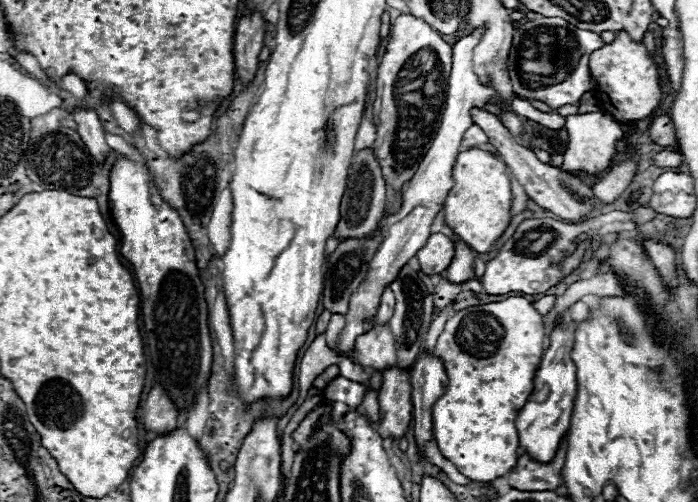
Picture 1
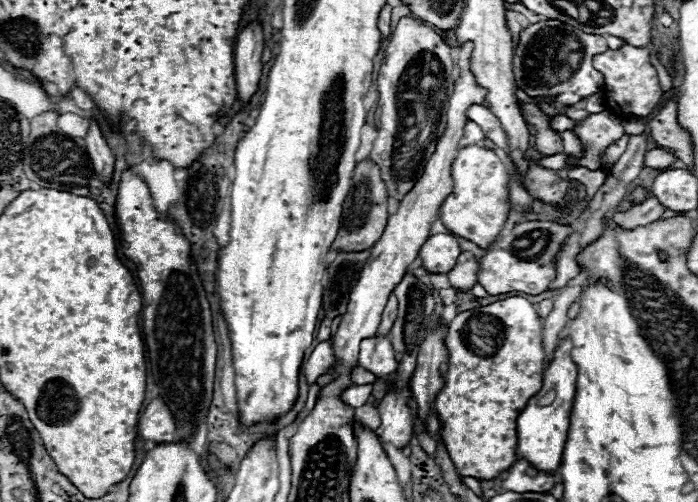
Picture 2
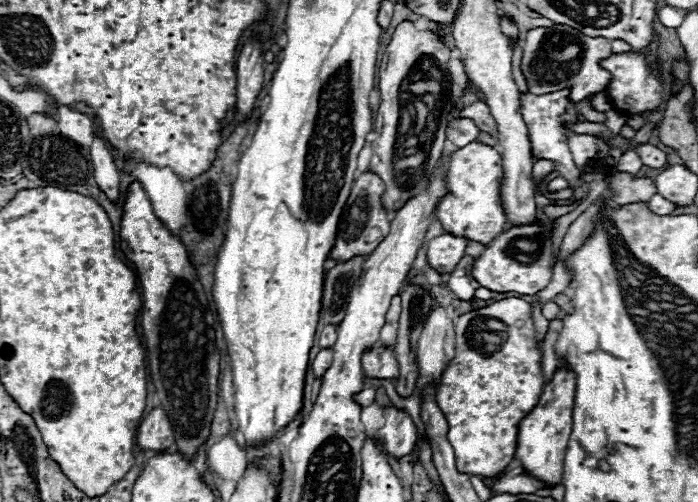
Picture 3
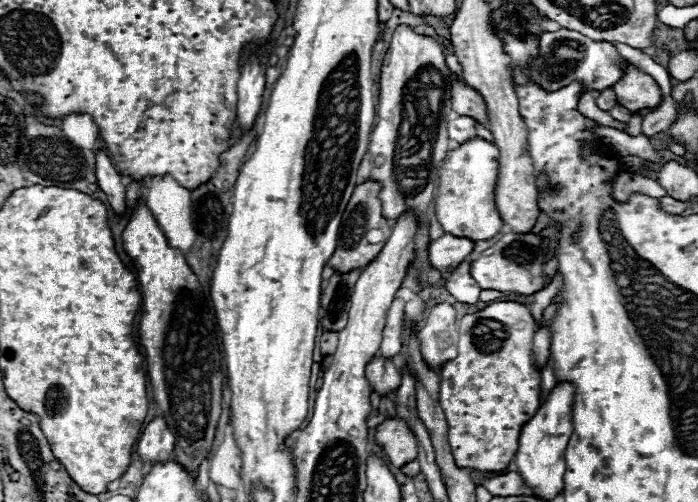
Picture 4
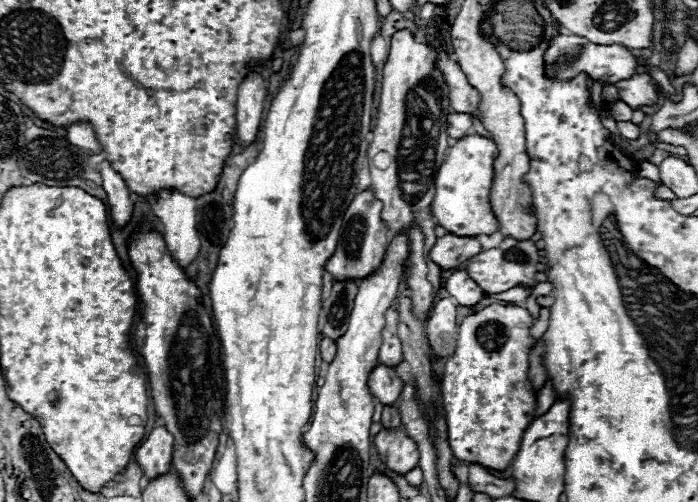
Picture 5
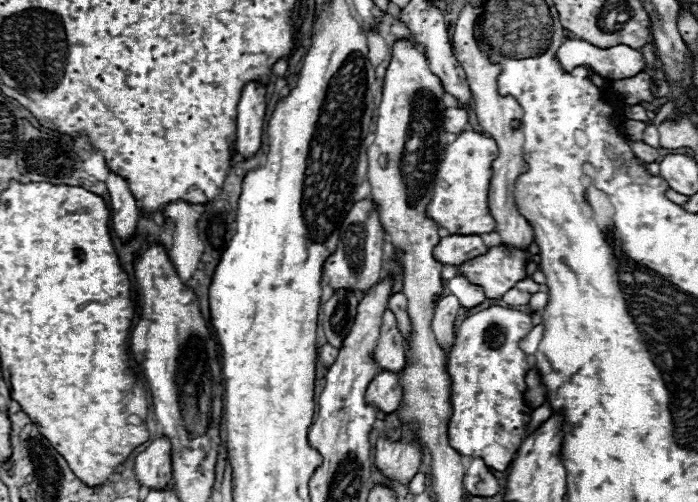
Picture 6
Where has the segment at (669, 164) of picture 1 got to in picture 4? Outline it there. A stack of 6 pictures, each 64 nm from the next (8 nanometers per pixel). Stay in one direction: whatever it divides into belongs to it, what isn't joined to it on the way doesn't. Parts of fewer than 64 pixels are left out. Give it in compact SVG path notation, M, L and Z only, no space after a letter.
M600 126L596 134L602 138L604 144L610 144L620 156L638 156L642 160L652 160L658 162L658 152L652 148L650 138L640 134L640 136L628 136L616 128Z

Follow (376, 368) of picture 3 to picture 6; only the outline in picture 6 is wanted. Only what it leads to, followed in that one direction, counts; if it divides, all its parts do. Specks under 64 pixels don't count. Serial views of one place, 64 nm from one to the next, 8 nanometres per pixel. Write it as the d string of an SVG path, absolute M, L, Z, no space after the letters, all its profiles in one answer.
M380 372L368 386L366 402L372 404L376 410L384 414L392 414L398 410L402 400L402 386L400 376L392 372Z

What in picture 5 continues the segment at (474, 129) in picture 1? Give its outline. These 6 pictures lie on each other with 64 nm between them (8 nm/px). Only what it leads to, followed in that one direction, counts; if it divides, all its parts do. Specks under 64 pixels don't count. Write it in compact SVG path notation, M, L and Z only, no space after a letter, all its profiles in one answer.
M452 112L448 114L448 134L452 138L462 138L472 132L472 116L464 112Z

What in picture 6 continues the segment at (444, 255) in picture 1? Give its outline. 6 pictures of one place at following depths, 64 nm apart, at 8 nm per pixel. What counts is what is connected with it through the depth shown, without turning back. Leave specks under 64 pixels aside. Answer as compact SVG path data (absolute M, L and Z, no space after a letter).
M450 234L438 242L434 248L434 258L440 260L442 264L458 266L464 260L472 256L480 256L488 252L488 246L480 236L460 236L460 234Z

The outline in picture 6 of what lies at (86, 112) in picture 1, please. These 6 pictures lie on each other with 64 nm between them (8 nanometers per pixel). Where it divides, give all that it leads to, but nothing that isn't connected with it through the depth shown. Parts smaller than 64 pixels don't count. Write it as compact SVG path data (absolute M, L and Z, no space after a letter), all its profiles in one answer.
M110 172L108 176L108 196L110 196L110 214L112 214L112 228L122 242L128 242L136 234L138 224L138 204L132 196L128 182Z

